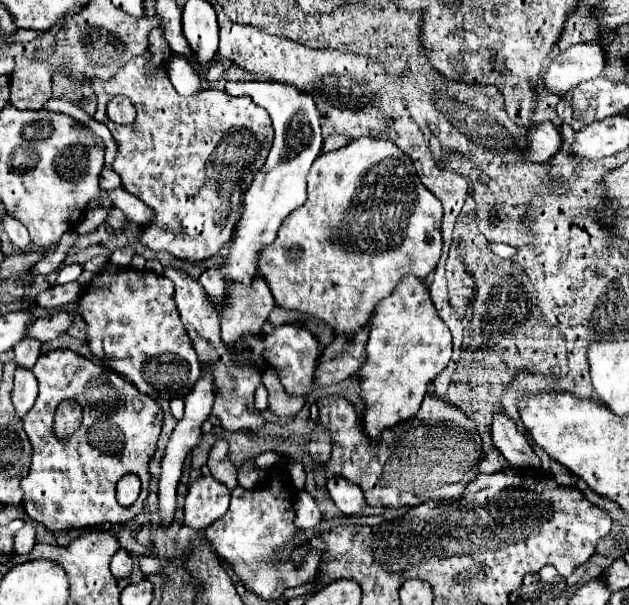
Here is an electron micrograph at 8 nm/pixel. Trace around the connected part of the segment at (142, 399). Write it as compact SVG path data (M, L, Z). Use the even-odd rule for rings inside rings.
M50 351L50 355L42 355L36 361L32 371L40 391L34 407L22 419L32 445L32 465L22 479L24 511L32 521L52 531L132 521L148 497L148 463L154 455L162 425L160 405L148 395L142 395L122 375L94 365L90 359L72 351ZM64 399L80 403L84 411L82 427L70 439L56 437L52 427L56 405ZM128 473L140 477L142 489L134 505L122 507L116 501L116 483Z

